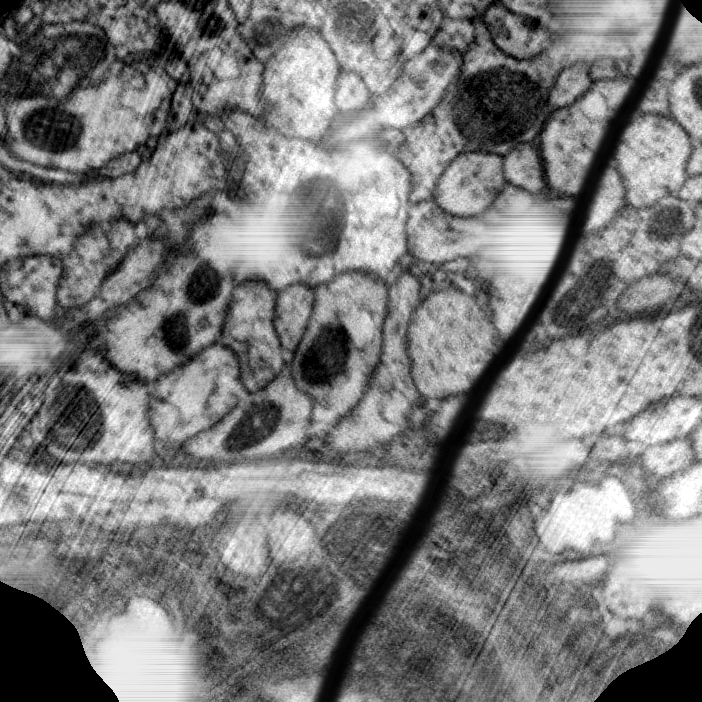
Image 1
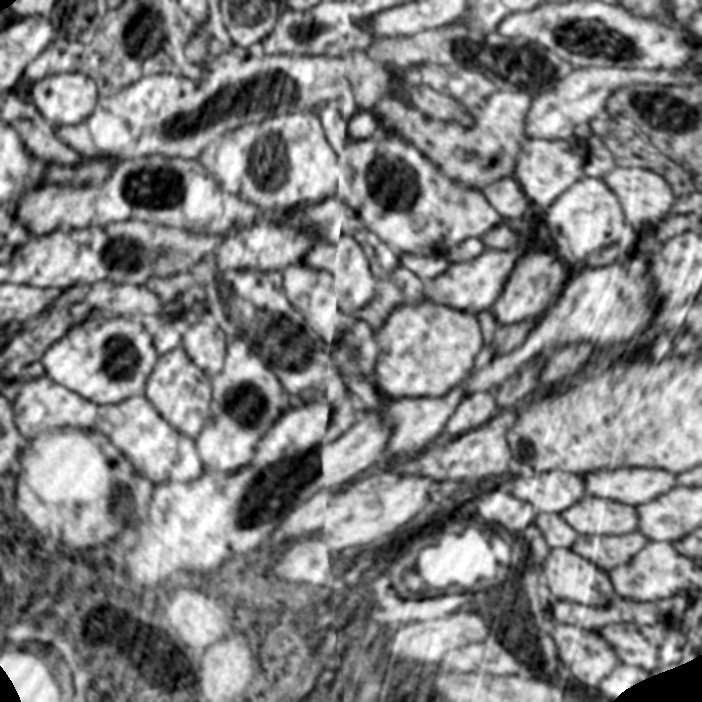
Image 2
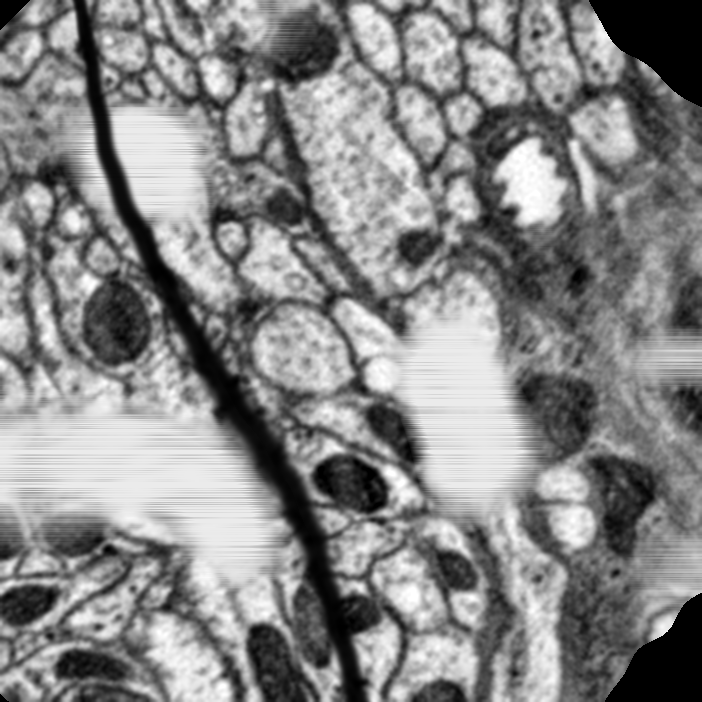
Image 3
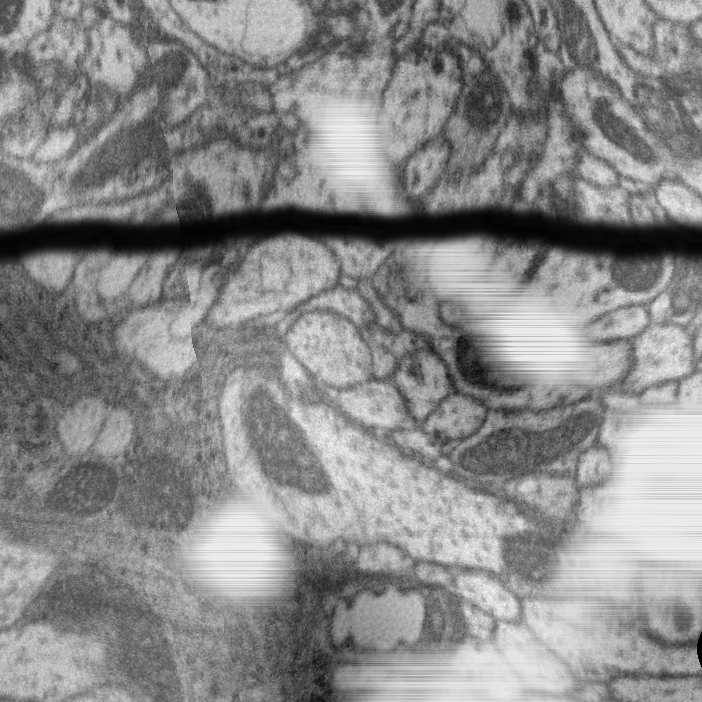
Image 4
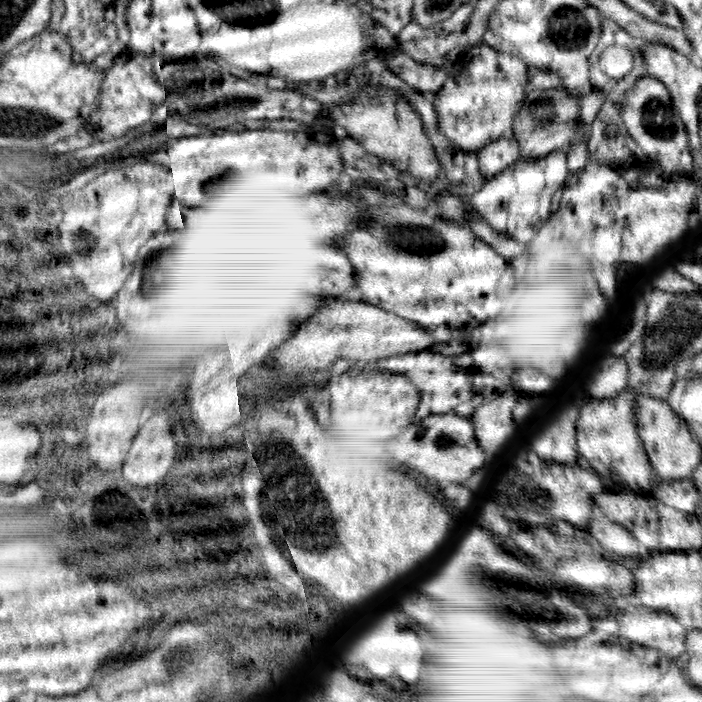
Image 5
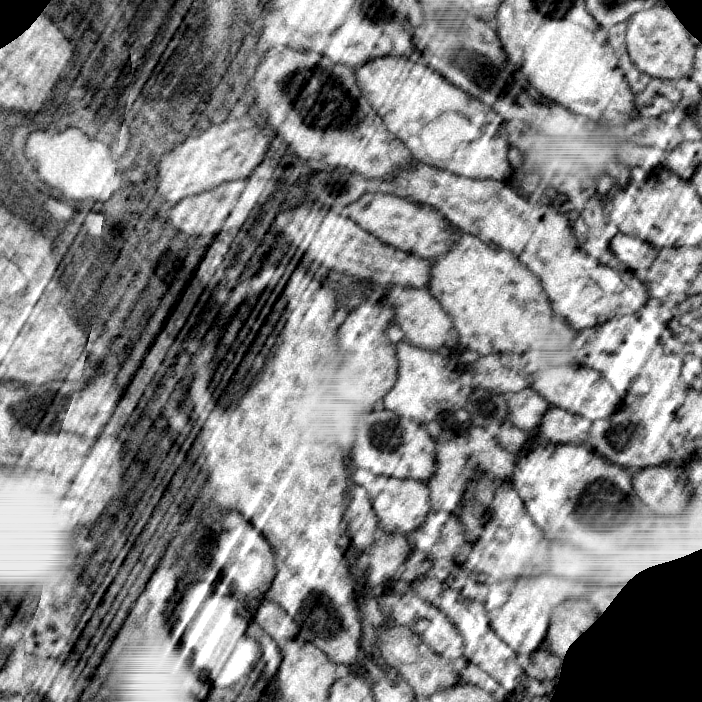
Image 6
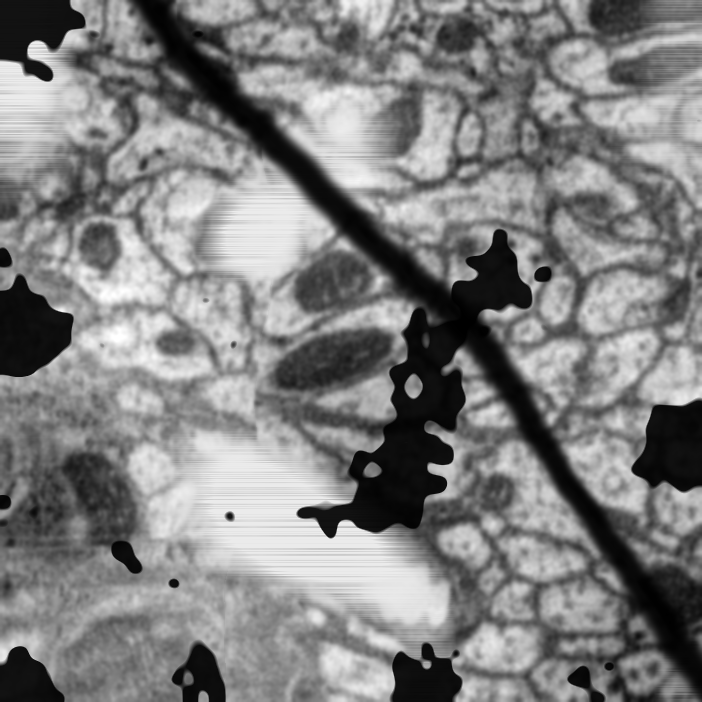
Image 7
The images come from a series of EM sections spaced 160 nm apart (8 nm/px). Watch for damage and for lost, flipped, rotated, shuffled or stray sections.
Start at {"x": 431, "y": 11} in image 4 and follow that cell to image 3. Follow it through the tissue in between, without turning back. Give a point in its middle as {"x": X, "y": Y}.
{"x": 37, "y": 562}

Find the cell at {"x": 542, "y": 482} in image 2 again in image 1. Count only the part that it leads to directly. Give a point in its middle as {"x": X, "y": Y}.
{"x": 664, "y": 421}

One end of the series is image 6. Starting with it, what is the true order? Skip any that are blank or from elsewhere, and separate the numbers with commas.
6, 5, 4, 1, 3, 7, 2

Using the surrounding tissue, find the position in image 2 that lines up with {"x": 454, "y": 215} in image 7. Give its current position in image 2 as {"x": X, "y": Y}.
{"x": 363, "y": 160}

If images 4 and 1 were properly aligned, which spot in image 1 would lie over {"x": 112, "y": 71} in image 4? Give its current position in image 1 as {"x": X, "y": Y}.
{"x": 35, "y": 237}

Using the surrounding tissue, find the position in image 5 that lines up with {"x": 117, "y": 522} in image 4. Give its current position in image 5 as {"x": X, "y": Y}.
{"x": 151, "y": 570}

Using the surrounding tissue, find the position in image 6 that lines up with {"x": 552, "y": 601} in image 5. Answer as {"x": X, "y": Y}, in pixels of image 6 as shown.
{"x": 353, "y": 649}

